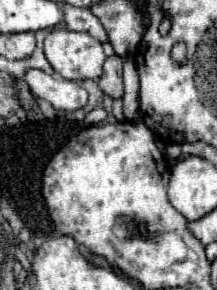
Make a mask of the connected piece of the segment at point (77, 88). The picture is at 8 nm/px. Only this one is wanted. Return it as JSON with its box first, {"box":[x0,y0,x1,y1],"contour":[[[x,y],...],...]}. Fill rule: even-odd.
{"box":[24,70,88,110],"contour":[[[26,70],[24,82],[30,86],[30,92],[36,98],[50,102],[56,110],[80,110],[88,102],[88,92],[80,82],[66,80],[60,76],[48,76],[42,70]]]}

